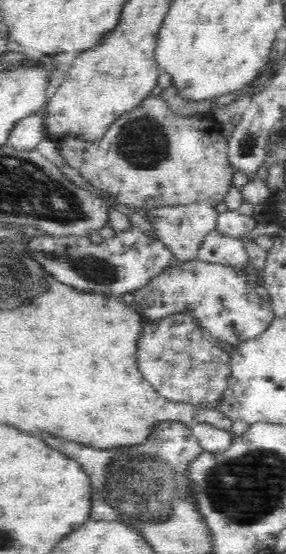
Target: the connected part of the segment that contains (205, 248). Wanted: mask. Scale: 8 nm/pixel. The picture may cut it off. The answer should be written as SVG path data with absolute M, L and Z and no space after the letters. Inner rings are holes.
M214 228L206 233L198 245L196 260L229 266L247 266L249 256L240 238L224 235Z

